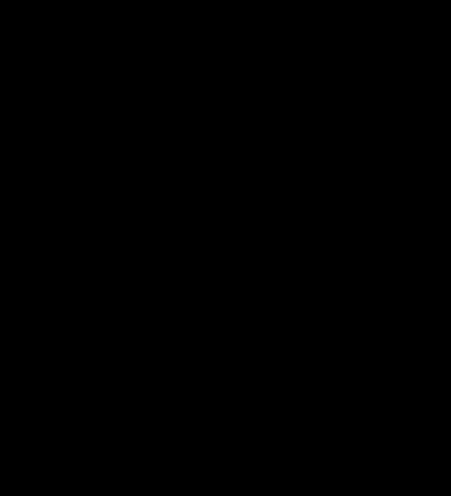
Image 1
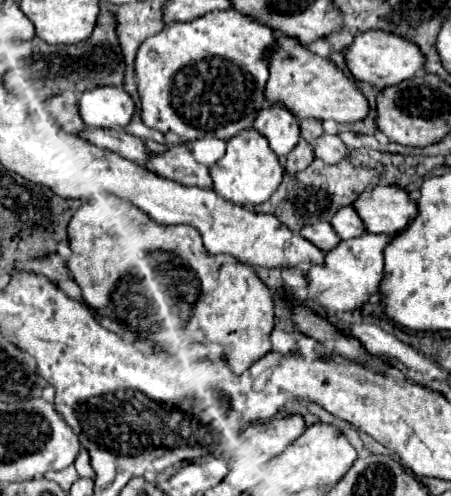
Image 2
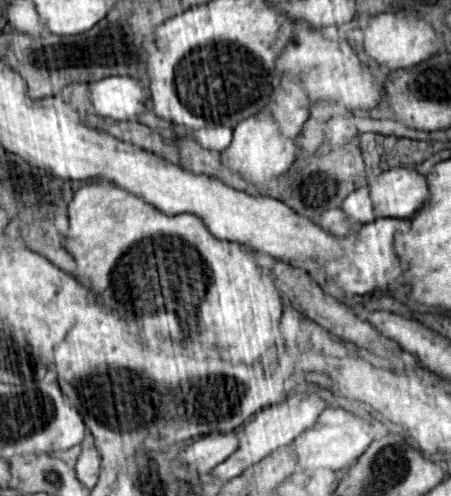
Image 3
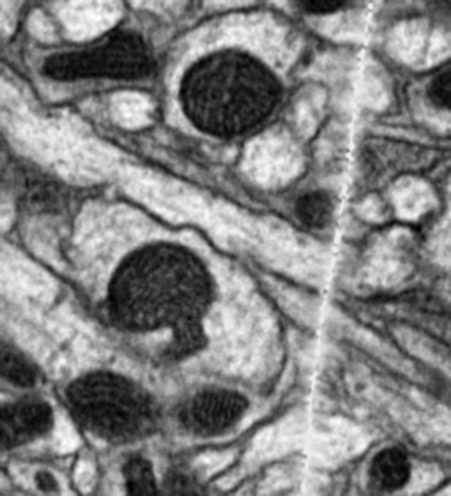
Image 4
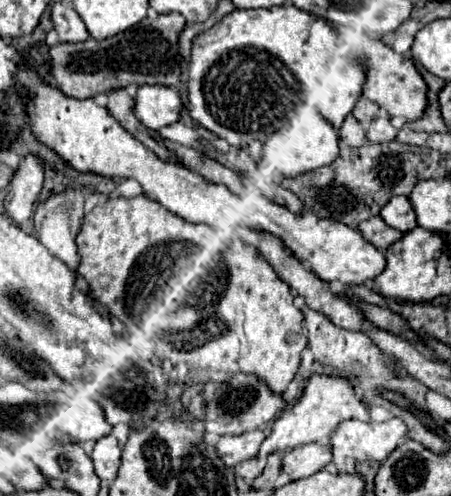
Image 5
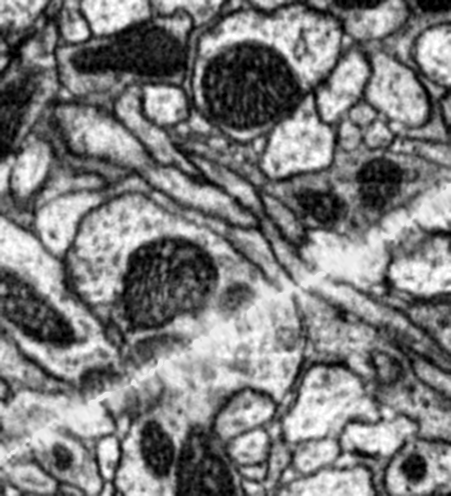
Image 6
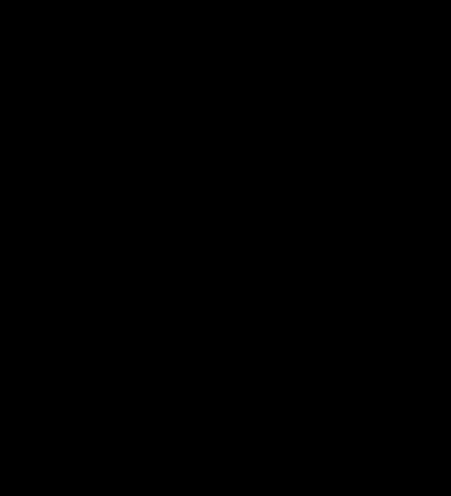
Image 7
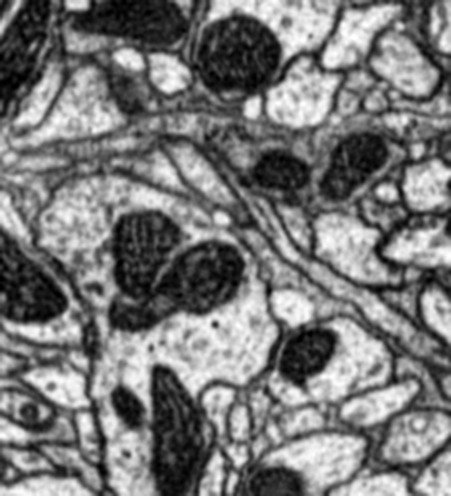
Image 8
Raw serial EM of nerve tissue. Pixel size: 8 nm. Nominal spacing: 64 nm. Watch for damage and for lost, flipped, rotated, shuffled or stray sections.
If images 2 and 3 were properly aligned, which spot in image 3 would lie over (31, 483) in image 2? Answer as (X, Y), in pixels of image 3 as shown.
(36, 464)

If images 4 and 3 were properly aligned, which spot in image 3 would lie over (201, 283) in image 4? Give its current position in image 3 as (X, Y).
(199, 269)

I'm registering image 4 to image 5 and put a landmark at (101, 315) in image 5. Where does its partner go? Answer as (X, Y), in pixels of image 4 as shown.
(86, 320)

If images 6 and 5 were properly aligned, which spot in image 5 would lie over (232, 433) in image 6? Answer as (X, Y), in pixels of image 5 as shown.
(232, 431)

